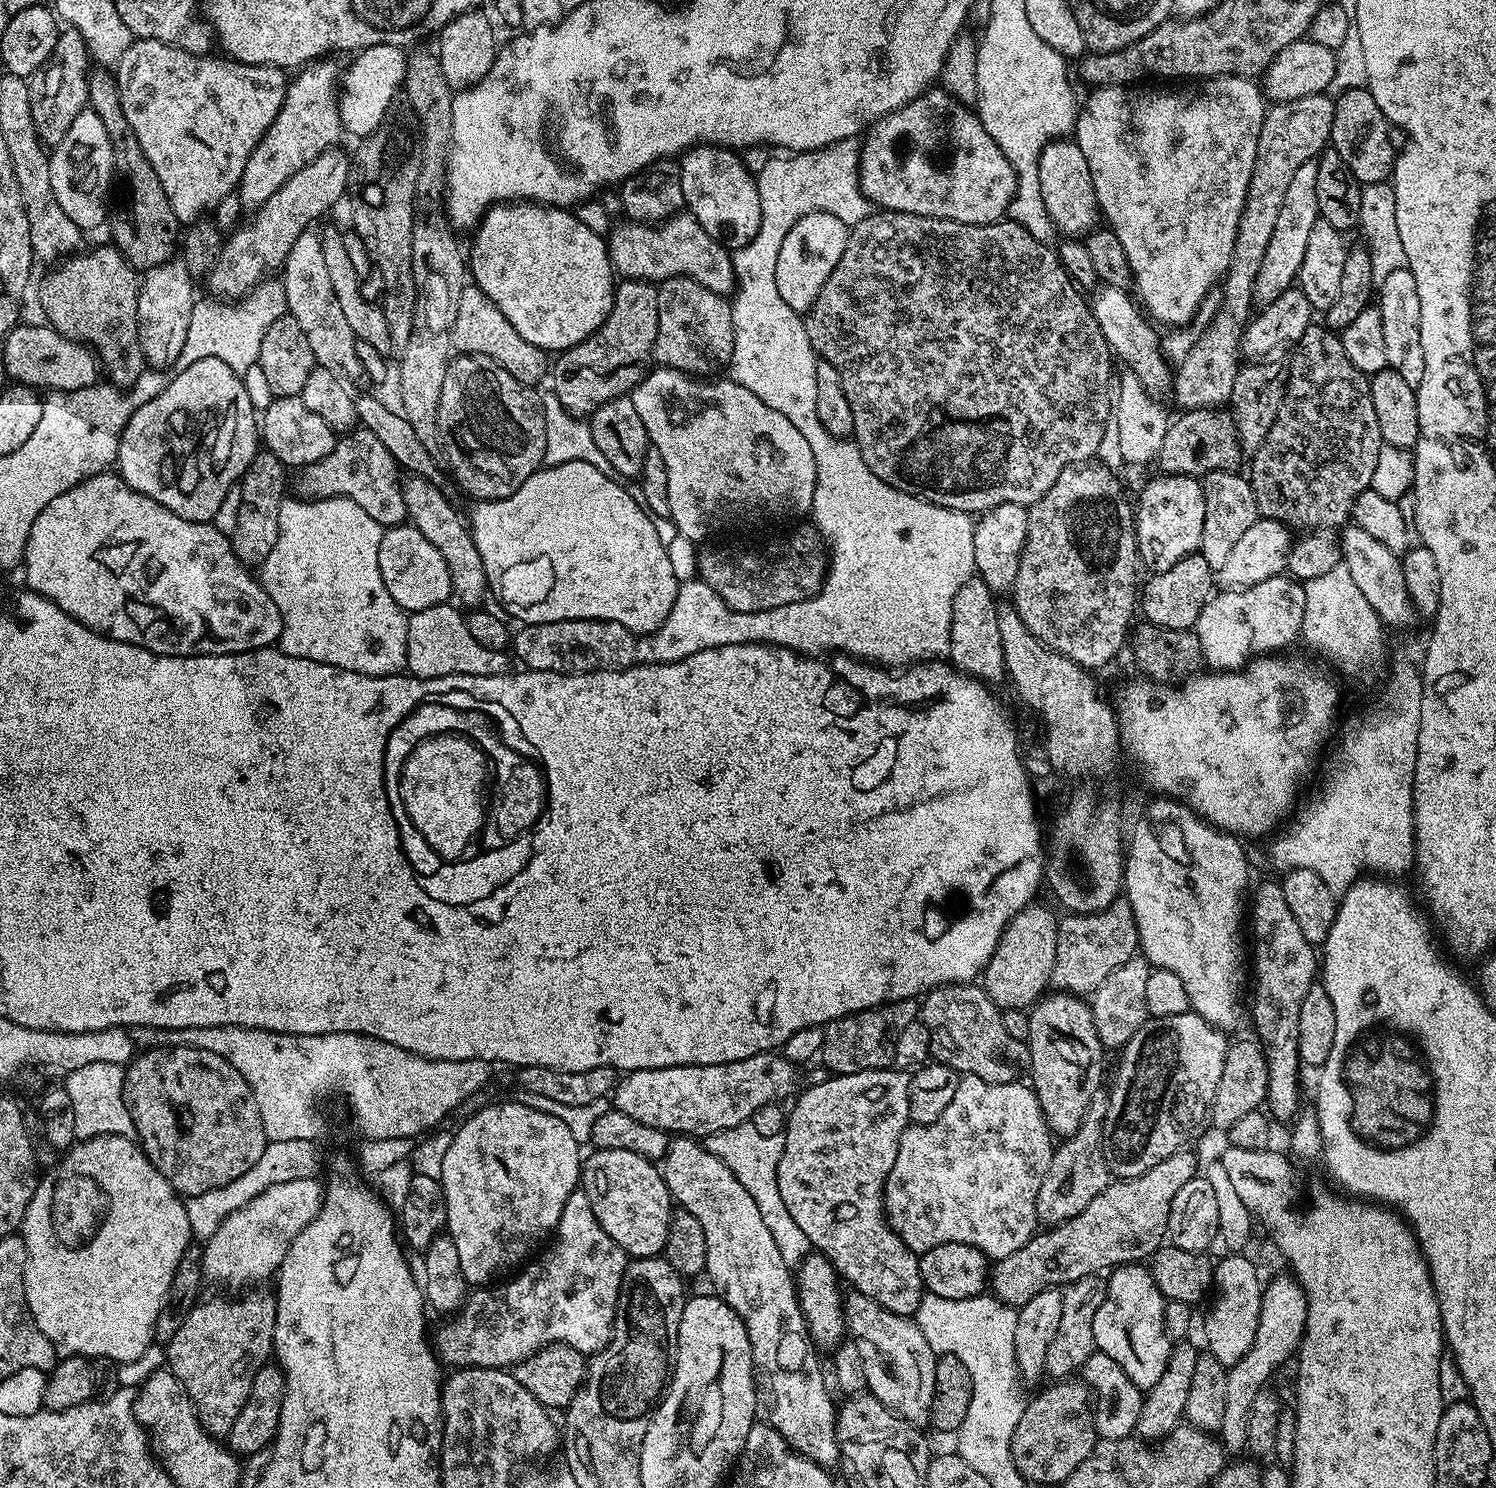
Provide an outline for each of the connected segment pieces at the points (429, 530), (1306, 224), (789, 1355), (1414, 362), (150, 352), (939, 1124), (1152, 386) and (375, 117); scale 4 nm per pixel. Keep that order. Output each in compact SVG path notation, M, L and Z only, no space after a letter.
M409 475L402 484L402 498L406 502L408 520L412 527L419 530L431 544L442 554L446 566L450 570L452 596L460 599L465 609L476 610L488 592L486 566L482 566L482 554L478 554L478 546L474 546L469 525L456 513L456 508L444 497L439 485L421 476Z
M1316 160L1302 162L1302 167L1294 174L1290 187L1286 190L1286 198L1282 202L1282 211L1278 213L1278 222L1270 242L1266 245L1266 255L1262 257L1262 267L1258 270L1258 278L1254 282L1253 301L1263 306L1274 302L1288 288L1297 283L1302 270L1302 258L1306 258L1306 245L1310 239L1310 230L1314 222L1320 219L1318 210L1318 163Z
M683 1134L677 1135L675 1139L668 1145L668 1152L664 1155L662 1161L662 1171L664 1173L664 1181L668 1187L668 1191L672 1193L672 1199L679 1207L685 1208L690 1214L694 1214L694 1218L698 1218L698 1223L702 1225L702 1231L706 1233L706 1266L704 1272L706 1276L712 1279L712 1284L715 1291L718 1293L721 1300L724 1300L729 1306L734 1309L744 1320L744 1325L748 1331L750 1338L750 1346L752 1347L752 1362L754 1371L756 1373L756 1407L758 1409L758 1416L763 1423L770 1425L785 1439L785 1442L798 1455L805 1456L806 1459L813 1460L821 1467L832 1470L836 1464L836 1460L841 1459L840 1443L836 1437L836 1413L838 1411L837 1405L832 1405L832 1396L828 1393L828 1384L824 1381L824 1372L820 1369L820 1360L818 1349L812 1343L812 1337L808 1335L808 1324L804 1321L804 1312L800 1309L800 1301L798 1299L798 1285L794 1279L794 1272L786 1262L782 1260L782 1256L778 1252L777 1243L774 1242L773 1235L770 1234L770 1229L762 1222L761 1211L758 1210L758 1205L754 1202L754 1198L747 1193L747 1190L738 1178L727 1168L724 1161L720 1161L718 1157L707 1151L705 1145L699 1139Z
M1407 266L1394 270L1389 277L1379 281L1378 307L1382 314L1382 335L1386 341L1388 367L1402 374L1402 378L1406 378L1406 382L1413 386L1420 385L1422 374L1426 370L1426 358L1422 358L1420 333L1422 306L1418 306L1418 285L1414 282L1414 274Z
M173 258L167 260L162 266L151 269L148 277L140 280L140 293L138 294L138 342L142 346L147 367L152 370L168 370L171 364L175 365L182 354L182 346L186 346L186 332L190 330L190 314L196 305L198 293L192 289L194 277L188 273L183 259Z
M961 1075L958 1090L954 1090L954 1099L950 1106L942 1110L942 1118L929 1124L912 1124L902 1134L898 1146L898 1158L894 1158L894 1166L884 1180L884 1214L892 1229L906 1242L911 1252L921 1253L934 1246L942 1246L946 1242L962 1242L982 1250L989 1261L995 1262L1006 1258L1006 1254L1014 1254L1038 1231L1036 1203L1038 1202L1038 1186L1042 1186L1042 1178L1046 1178L1046 1170L1050 1170L1050 1158L1054 1151L1054 1137L1044 1121L1042 1106L1036 1093L1027 1083L1013 1082L1010 1084L988 1084L982 1078Z
M1109 284L1097 287L1094 295L1096 297L1091 297L1090 300L1092 313L1113 357L1119 363L1121 360L1125 364L1123 367L1137 376L1148 393L1158 394L1166 391L1167 388L1169 391L1174 384L1173 369L1161 351L1161 337L1156 336L1157 329L1142 315L1137 301L1125 289L1115 288Z
M379 44L370 46L351 57L352 65L345 69L344 79L338 94L340 122L345 133L357 138L369 136L384 121L393 107L395 98L404 86L404 75L408 70L405 49Z

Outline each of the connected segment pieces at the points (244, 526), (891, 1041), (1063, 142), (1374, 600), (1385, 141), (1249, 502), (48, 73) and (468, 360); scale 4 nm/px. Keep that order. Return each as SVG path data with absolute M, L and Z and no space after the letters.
M260 450L257 451L256 456L250 462L250 466L238 481L238 487L242 490L242 502L238 502L238 526L234 526L234 530L230 533L230 539L234 554L245 566L264 564L266 558L270 558L270 550L274 550L274 542L278 542L278 514L282 510L282 502L286 498L284 483L288 480L287 474L289 475L286 471L286 465L273 452Z
M911 999L882 1004L879 1008L867 1008L861 1012L831 1020L823 1025L824 1045L819 1059L832 1074L838 1076L889 1067L894 1058L898 1034L902 1034L902 1030L917 1019L918 1004L915 999Z
M1061 138L1045 146L1040 155L1040 185L1042 186L1042 202L1046 206L1048 216L1057 233L1065 232L1063 235L1068 238L1084 238L1097 227L1102 213L1096 202L1094 182L1090 178L1090 166L1075 139Z
M1349 522L1339 530L1339 543L1343 567L1348 568L1354 582L1360 584L1362 595L1366 602L1370 602L1370 606L1374 606L1374 614L1378 614L1380 623L1389 629L1410 627L1412 619L1417 619L1418 613L1406 590L1403 559L1396 556L1394 550L1382 546L1378 538L1366 534L1366 530L1362 530L1362 526L1355 522Z
M1367 87L1348 88L1335 97L1334 126L1330 141L1331 151L1336 152L1350 166L1350 174L1358 178L1361 186L1385 183L1396 165L1397 149L1392 149L1392 136L1388 120L1382 114L1378 102L1368 93Z
M1211 472L1203 477L1204 501L1206 502L1206 518L1202 522L1202 542L1198 555L1206 558L1206 562L1214 570L1219 570L1226 563L1235 544L1242 539L1242 534L1254 526L1258 518L1256 499L1251 482L1247 475L1235 472Z
M65 27L56 39L54 50L50 58L44 63L39 74L27 77L30 90L30 115L34 118L34 130L38 130L38 138L44 144L45 149L51 150L66 138L66 130L74 123L74 118L82 114L88 108L88 74L90 71L90 59L87 44L78 29Z
M457 355L446 370L436 425L440 427L442 453L452 467L452 476L460 483L462 491L472 495L473 501L501 500L514 494L514 490L544 464L546 418L544 400L536 391L535 387L518 382L514 374L502 370L498 362L485 356Z

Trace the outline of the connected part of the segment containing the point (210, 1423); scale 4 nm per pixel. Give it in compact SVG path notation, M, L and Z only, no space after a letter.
M244 1290L239 1293L240 1300L207 1300L201 1299L186 1314L186 1322L178 1326L178 1334L166 1342L168 1348L167 1367L182 1382L186 1394L196 1407L202 1426L211 1436L227 1437L230 1426L238 1419L246 1398L250 1398L250 1386L254 1386L254 1374L269 1363L273 1355L272 1339L276 1325L276 1298L271 1291Z

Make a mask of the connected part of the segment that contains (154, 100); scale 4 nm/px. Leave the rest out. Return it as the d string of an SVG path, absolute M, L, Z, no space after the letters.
M136 38L122 55L114 72L116 84L120 88L122 111L126 113L126 118L130 122L134 134L138 134L138 143L142 145L142 150L146 150L146 158L150 158L150 166L154 166L154 174L158 174L158 182L162 182L162 190L166 190L166 198L170 202L174 214L180 219L181 225L184 226L196 223L207 213L204 212L207 208L222 203L231 192L233 195L239 189L242 170L246 170L246 162L250 158L250 154L256 149L258 142L274 122L274 118L278 118L278 110L282 110L290 83L289 77L284 77L287 76L285 69L271 68L269 64L241 64L231 58L214 60L211 56L210 54L187 52L177 48L175 44Z

